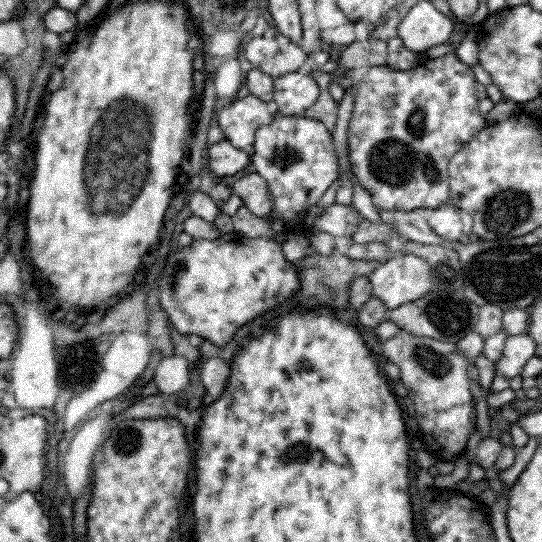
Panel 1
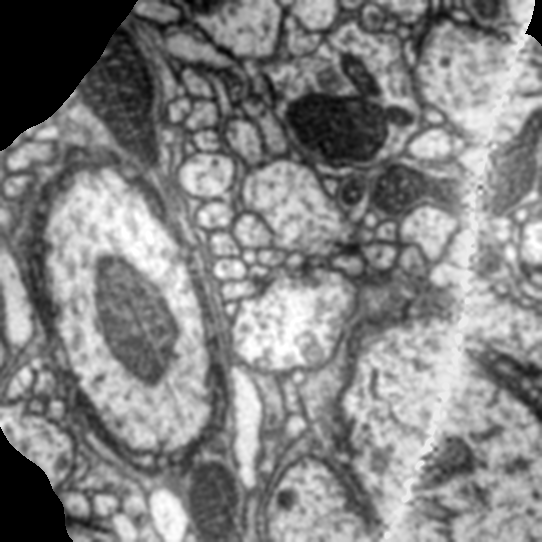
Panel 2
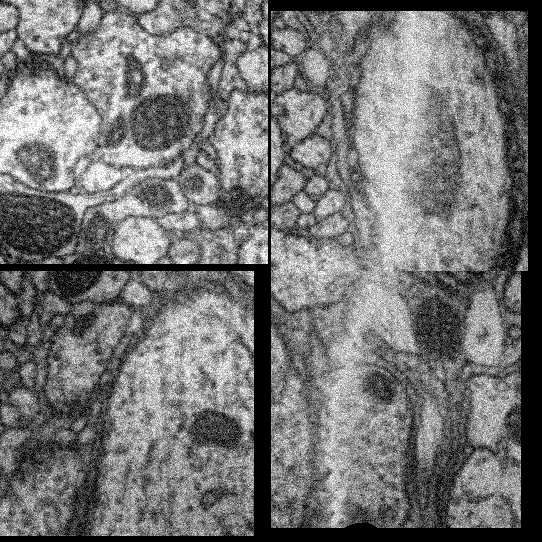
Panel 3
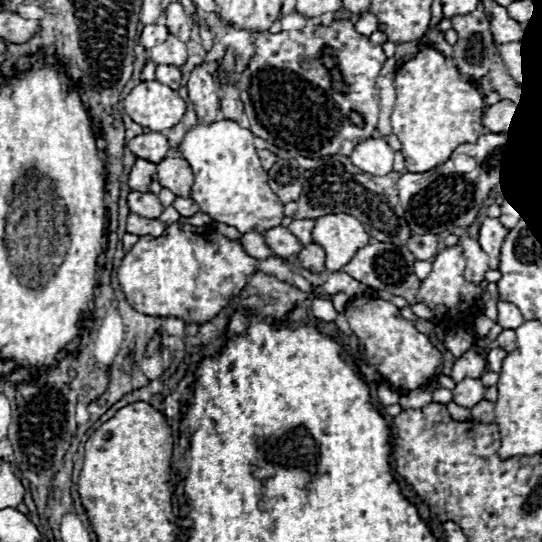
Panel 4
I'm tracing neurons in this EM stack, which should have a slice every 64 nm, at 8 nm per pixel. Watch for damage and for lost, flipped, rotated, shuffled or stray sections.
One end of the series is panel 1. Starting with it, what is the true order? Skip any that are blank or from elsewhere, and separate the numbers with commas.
1, 3, 2, 4

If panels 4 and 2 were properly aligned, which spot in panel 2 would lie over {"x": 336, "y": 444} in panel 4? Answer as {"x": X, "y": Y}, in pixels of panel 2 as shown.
{"x": 492, "y": 445}

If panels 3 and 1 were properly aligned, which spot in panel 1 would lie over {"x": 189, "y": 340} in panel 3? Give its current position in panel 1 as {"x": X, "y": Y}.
{"x": 330, "y": 372}

